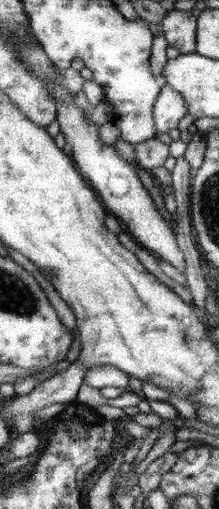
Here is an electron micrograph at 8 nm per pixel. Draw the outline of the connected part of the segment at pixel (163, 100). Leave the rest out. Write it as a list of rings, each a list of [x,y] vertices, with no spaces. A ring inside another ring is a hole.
[[[165,84],[154,107],[155,126],[159,133],[168,133],[176,129],[178,122],[188,113],[185,99]]]

